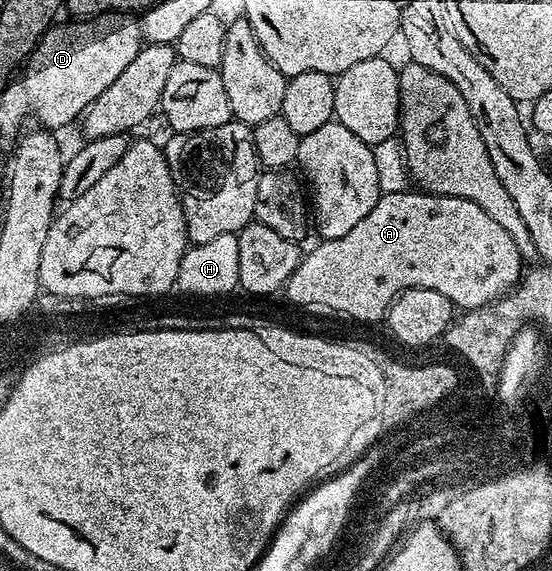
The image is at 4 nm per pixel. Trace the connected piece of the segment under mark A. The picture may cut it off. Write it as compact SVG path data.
M405 190L403 192L381 195L380 200L370 210L370 214L358 222L352 230L347 231L340 238L334 238L333 240L321 239L317 248L312 248L309 252L307 249L301 255L300 264L294 270L294 274L290 274L288 279L286 293L288 292L289 302L297 304L300 308L329 308L330 311L337 312L340 316L349 316L352 320L361 320L364 324L372 324L375 320L383 321L393 300L408 288L438 290L438 294L443 294L446 298L450 298L450 302L457 309L467 310L486 307L488 304L495 303L500 297L507 295L520 283L522 257L518 246L514 246L514 238L510 238L510 234L506 234L506 230L502 230L502 226L498 226L498 222L494 222L494 218L490 218L490 214L486 214L486 210L482 210L482 206L478 206L478 202L470 202L466 198L458 198L457 196L438 196L427 190L416 191L420 192Z

